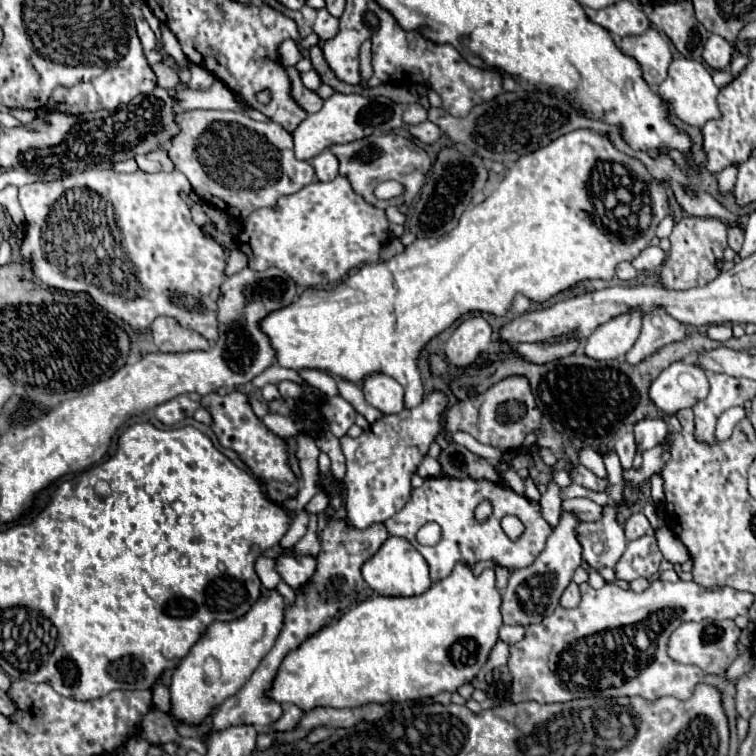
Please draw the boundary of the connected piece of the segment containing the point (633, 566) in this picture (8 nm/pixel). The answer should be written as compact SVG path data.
M647 533L641 539L627 543L627 549L615 567L615 573L619 579L627 579L627 581L633 581L639 577L651 579L659 571L661 559L663 555L657 547L655 535Z

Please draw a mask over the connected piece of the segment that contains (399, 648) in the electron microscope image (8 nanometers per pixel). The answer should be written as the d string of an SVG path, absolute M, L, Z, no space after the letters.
M459 561L459 563L455 565L455 569L453 569L453 573L451 573L449 577L445 577L445 579L433 583L433 585L431 585L425 593L421 593L421 595L413 595L413 597L385 597L385 595L377 595L377 593L375 593L375 595L369 597L367 601L363 601L363 603L359 603L357 607L353 607L351 611L347 611L337 623L333 623L333 625L329 623L325 629L321 629L321 633L317 633L317 635L313 635L309 641L305 641L305 645L301 645L301 649L289 653L289 655L285 657L285 661L281 663L281 669L279 669L279 673L277 673L275 681L273 681L273 689L269 691L269 695L271 695L275 701L279 701L279 703L283 703L283 701L285 701L285 703L295 703L295 705L299 705L303 711L309 711L309 709L313 709L313 707L317 707L317 705L323 705L323 707L329 705L329 707L337 707L337 709L339 709L339 707L359 707L359 705L373 703L373 701L375 701L375 703L387 703L387 701L407 701L407 699L419 699L419 697L435 697L435 695L439 695L439 693L443 693L443 691L451 691L451 693L453 693L453 691L457 691L461 685L471 683L477 673L477 678L483 681L489 669L507 663L507 659L509 659L509 645L503 643L503 641L499 641L499 637L497 637L497 631L499 631L499 627L503 625L501 603L503 603L503 599L501 599L499 589L495 587L495 573L493 573L493 569L485 569L481 575L475 575L473 569L471 569L467 563L463 563L463 561Z

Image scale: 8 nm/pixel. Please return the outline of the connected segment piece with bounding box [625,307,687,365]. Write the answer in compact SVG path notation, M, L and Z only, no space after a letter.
M657 307L645 315L641 335L633 345L633 349L625 355L625 361L635 365L645 357L649 357L649 353L661 349L663 345L683 341L685 337L687 337L687 325L673 319L665 309Z

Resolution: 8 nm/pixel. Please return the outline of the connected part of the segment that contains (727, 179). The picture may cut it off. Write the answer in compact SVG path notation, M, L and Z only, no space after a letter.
M729 165L725 167L719 175L717 175L717 183L719 183L719 191L723 197L729 197L733 187L735 187L735 179L737 179L737 167Z

